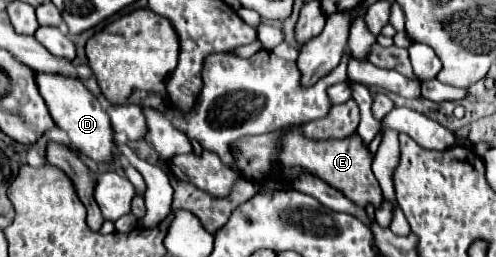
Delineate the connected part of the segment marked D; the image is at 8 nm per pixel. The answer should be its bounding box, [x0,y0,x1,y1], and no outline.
[36,73,116,163]

